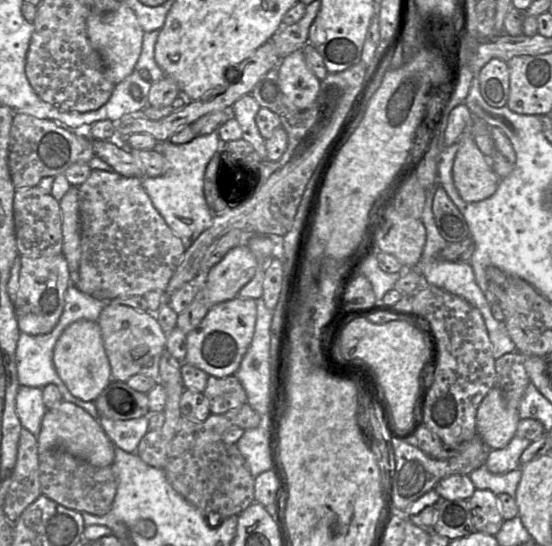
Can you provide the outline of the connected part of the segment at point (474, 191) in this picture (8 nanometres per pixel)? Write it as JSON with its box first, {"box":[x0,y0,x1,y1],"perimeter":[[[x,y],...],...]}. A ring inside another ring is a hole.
{"box":[452,125,500,202],"perimeter":[[[467,125],[459,138],[459,149],[452,168],[454,185],[465,202],[482,201],[493,195],[500,178],[490,160],[480,151]]]}

